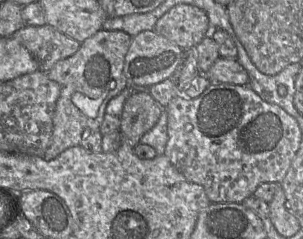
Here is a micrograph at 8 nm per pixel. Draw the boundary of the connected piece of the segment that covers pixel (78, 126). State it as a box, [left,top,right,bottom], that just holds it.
[43,29,132,161]

